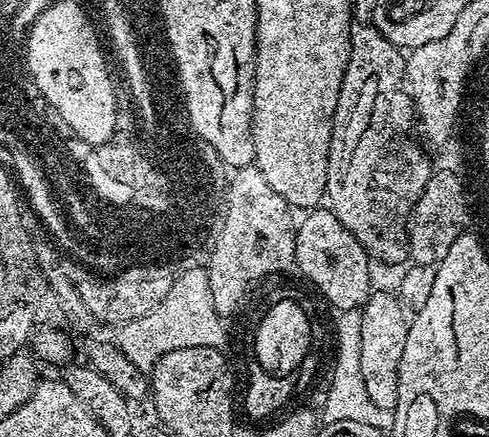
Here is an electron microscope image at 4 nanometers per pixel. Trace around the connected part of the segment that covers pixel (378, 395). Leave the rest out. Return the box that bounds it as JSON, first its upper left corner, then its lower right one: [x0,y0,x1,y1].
[358,289,409,411]

